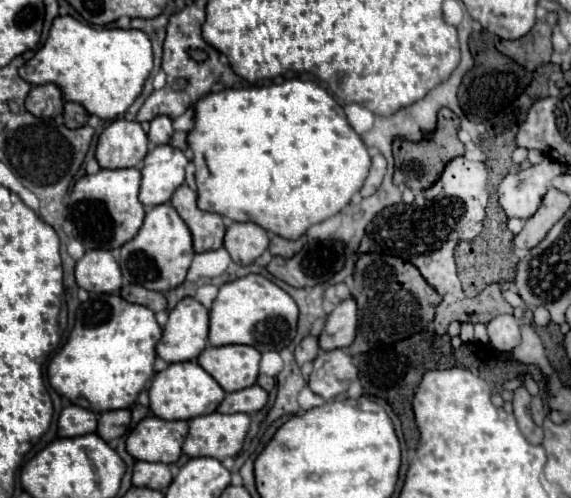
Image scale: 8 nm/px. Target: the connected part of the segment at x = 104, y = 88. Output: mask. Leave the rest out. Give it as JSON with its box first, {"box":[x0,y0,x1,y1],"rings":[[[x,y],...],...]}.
{"box":[20,17,154,121],"rings":[[[56,17],[50,29],[50,35],[42,49],[24,65],[20,67],[20,77],[28,81],[30,85],[46,85],[56,83],[62,89],[64,101],[76,101],[84,105],[84,109],[92,115],[98,115],[100,119],[112,121],[118,115],[124,115],[124,111],[134,103],[134,99],[142,93],[142,87],[154,67],[152,59],[152,43],[146,37],[146,33],[138,29],[96,29],[90,25],[80,23],[74,17]]]}

